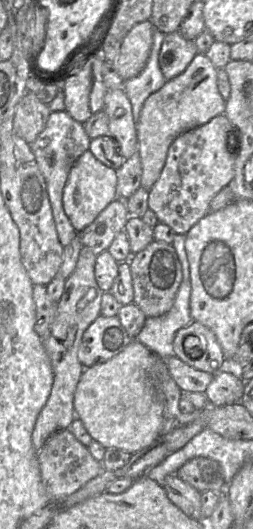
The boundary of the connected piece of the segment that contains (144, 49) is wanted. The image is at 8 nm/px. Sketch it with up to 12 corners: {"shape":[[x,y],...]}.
{"shape":[[151,20],[125,36],[114,67],[126,81],[144,69],[153,43]]}

